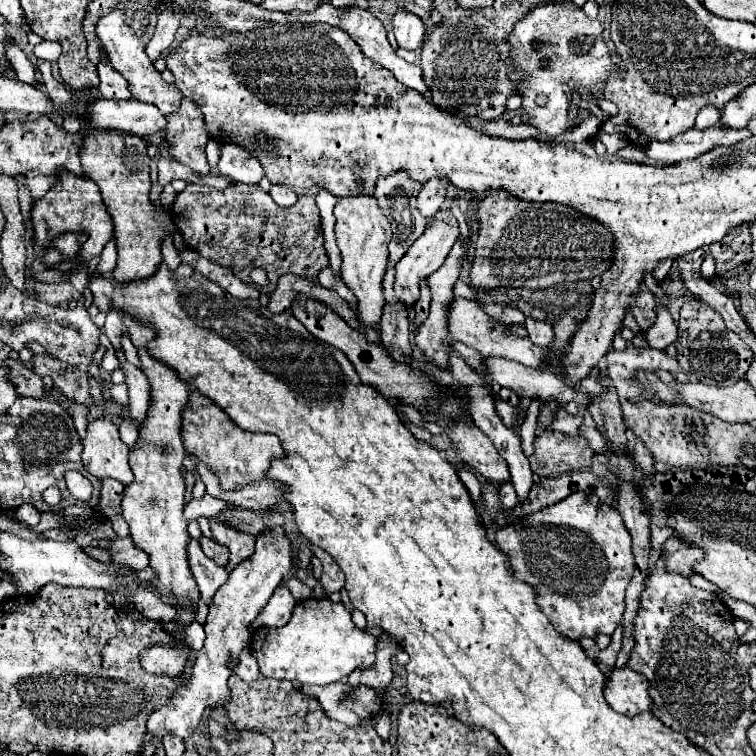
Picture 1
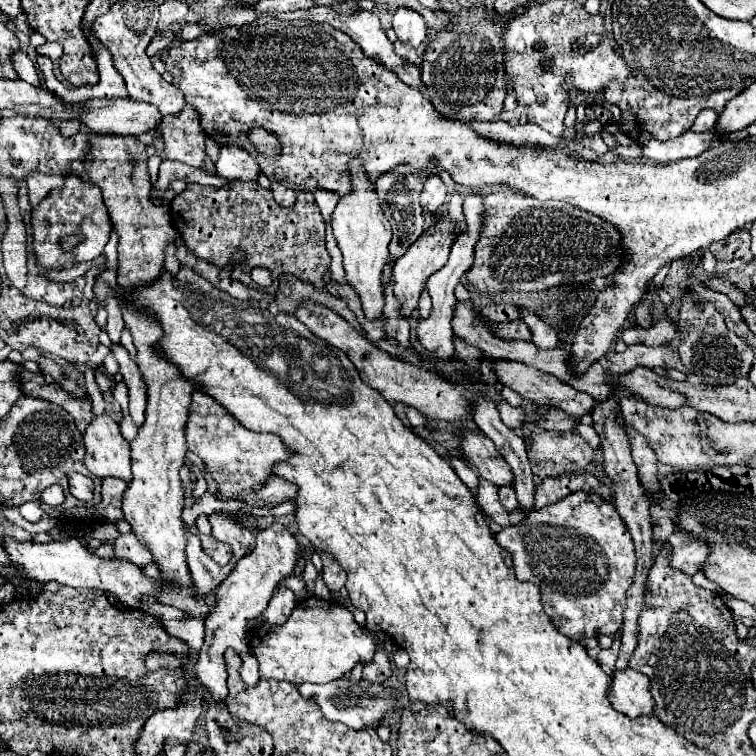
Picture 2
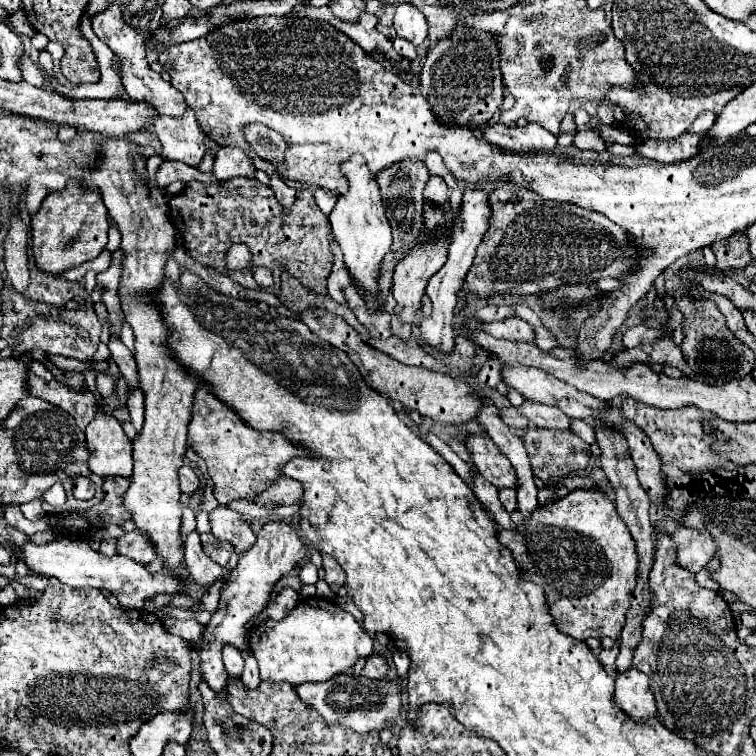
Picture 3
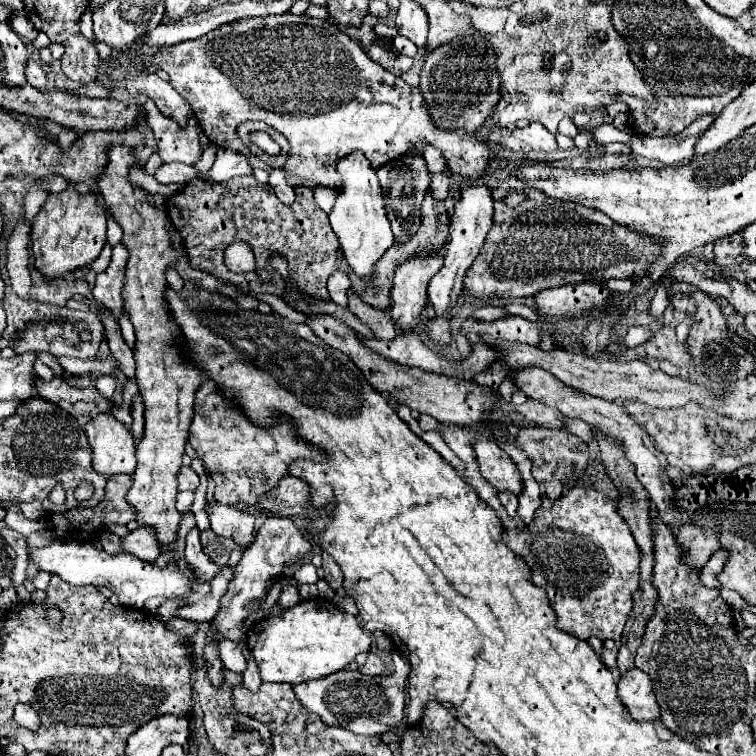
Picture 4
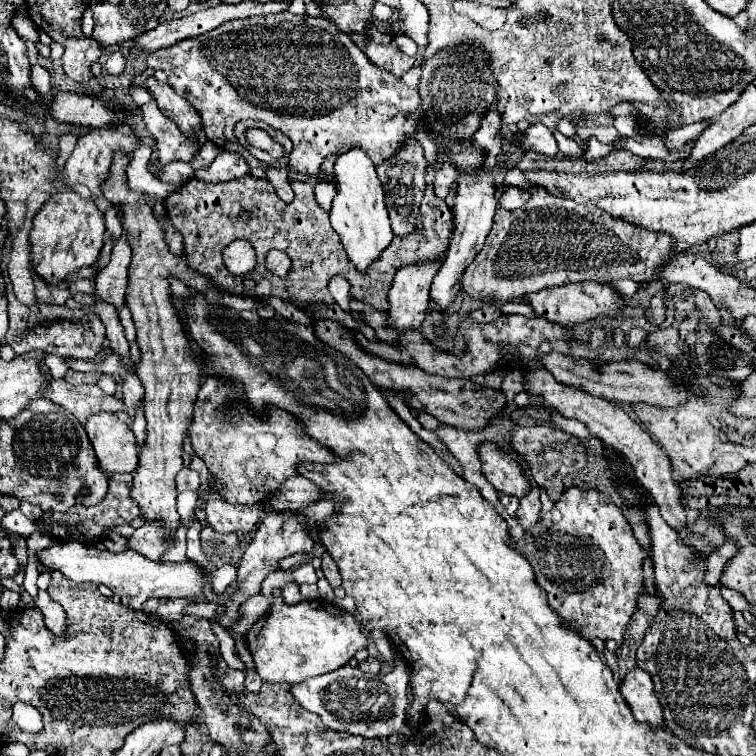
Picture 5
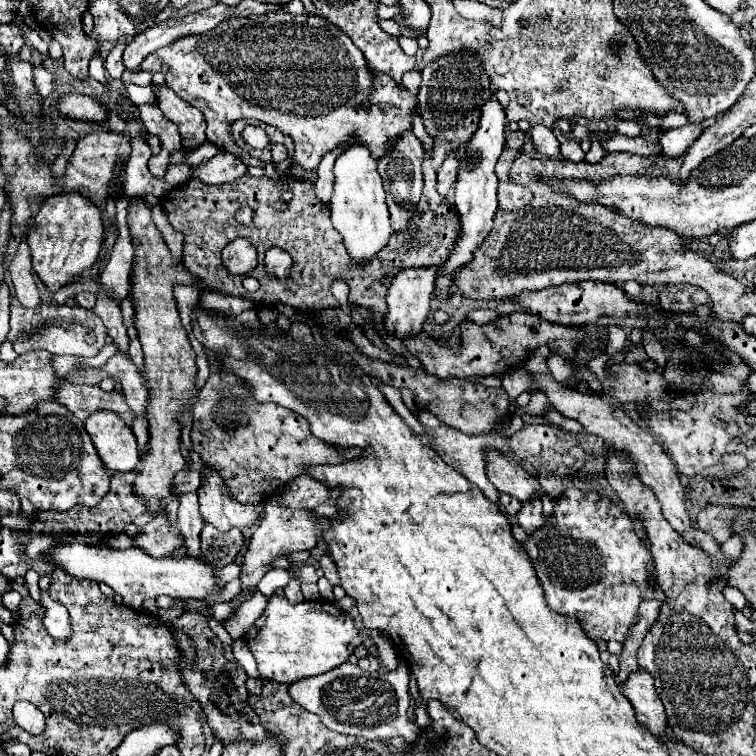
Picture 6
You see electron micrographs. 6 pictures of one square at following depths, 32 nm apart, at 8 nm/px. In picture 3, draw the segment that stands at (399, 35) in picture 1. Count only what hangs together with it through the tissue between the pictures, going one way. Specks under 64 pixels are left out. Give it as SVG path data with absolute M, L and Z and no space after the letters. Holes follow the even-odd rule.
M402 2L394 14L394 28L398 36L410 40L414 46L422 46L428 36L426 16L410 2Z

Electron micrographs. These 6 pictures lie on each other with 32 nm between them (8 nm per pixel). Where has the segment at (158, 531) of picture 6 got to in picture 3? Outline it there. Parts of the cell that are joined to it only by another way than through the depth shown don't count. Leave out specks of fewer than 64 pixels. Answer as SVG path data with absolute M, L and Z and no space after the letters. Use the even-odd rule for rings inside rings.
M132 530L118 538L118 554L132 556L132 560L140 560L142 564L150 564L156 558L154 542L144 536L140 530Z

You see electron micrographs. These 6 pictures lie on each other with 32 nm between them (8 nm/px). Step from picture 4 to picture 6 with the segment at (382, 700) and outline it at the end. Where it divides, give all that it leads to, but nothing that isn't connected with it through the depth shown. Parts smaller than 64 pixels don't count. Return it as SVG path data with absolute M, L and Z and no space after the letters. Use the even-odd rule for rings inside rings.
M346 662L330 672L292 682L290 696L308 712L318 714L322 724L338 734L362 736L368 740L390 740L400 736L408 744L414 744L420 736L418 724L408 716L410 694L406 664L400 664L394 672L364 672L358 664Z

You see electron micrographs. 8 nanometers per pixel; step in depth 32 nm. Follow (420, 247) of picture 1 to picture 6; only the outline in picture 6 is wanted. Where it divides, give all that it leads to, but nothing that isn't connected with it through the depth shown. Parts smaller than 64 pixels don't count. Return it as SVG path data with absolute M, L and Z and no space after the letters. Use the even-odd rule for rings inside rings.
M410 268L410 270L400 270L396 278L392 280L392 286L388 290L386 302L388 302L388 314L384 318L384 332L406 340L414 338L416 334L422 332L422 326L430 314L430 302L434 294L434 280L436 280L438 270L436 268Z

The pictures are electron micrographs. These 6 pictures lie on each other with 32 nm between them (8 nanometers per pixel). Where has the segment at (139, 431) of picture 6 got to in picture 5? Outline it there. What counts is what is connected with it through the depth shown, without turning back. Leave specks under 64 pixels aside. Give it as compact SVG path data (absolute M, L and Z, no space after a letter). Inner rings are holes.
M136 412L134 416L134 422L132 422L132 432L136 436L136 442L138 446L144 446L144 440L146 440L146 420L144 420L144 412Z

